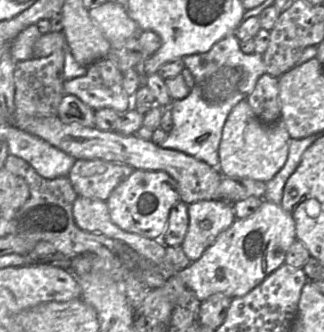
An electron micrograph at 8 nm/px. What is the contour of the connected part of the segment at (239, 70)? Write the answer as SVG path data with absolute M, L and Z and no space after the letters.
M232 33L215 43L208 52L183 57L183 62L194 78L194 86L185 98L172 101L173 127L167 138L158 145L162 148L182 151L213 168L218 168L218 149L226 119L233 107L252 93L259 77L265 73L263 57L255 52L244 54L240 49L240 40Z

